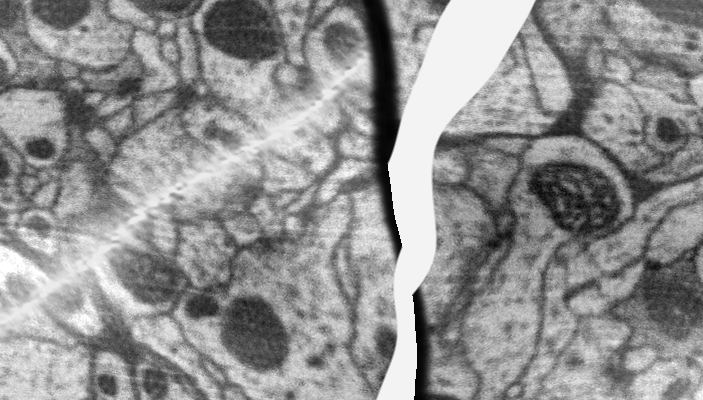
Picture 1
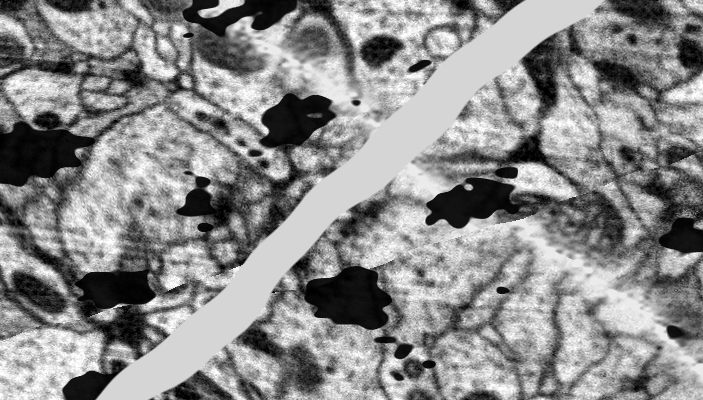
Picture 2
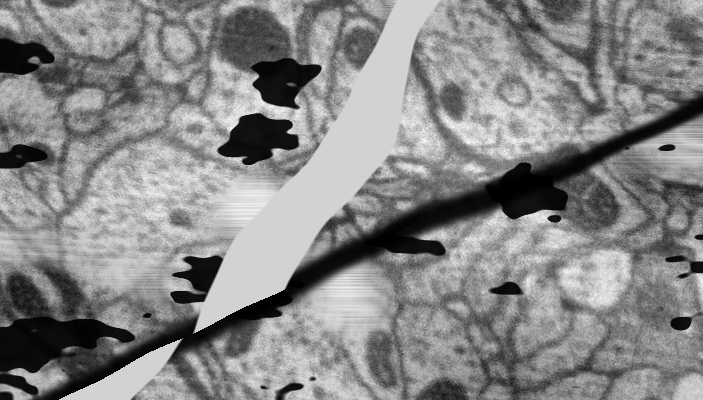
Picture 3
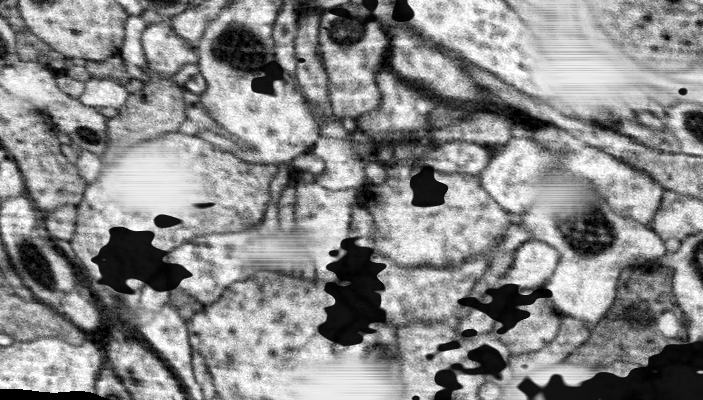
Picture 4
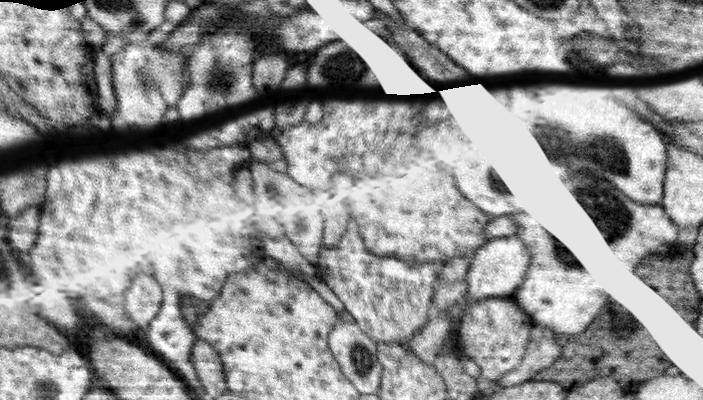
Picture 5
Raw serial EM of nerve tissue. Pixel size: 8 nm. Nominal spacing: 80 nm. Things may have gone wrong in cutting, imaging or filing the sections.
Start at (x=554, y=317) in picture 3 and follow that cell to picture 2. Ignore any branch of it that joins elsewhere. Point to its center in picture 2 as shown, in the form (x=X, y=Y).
(x=584, y=342)

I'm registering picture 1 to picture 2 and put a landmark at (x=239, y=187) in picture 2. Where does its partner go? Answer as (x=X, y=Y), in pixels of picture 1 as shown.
(x=269, y=177)

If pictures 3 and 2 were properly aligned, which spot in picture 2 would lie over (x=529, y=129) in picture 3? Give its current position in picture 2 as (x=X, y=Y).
(x=475, y=113)

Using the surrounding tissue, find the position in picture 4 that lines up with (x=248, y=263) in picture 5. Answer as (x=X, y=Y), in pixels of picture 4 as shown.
(x=254, y=273)

